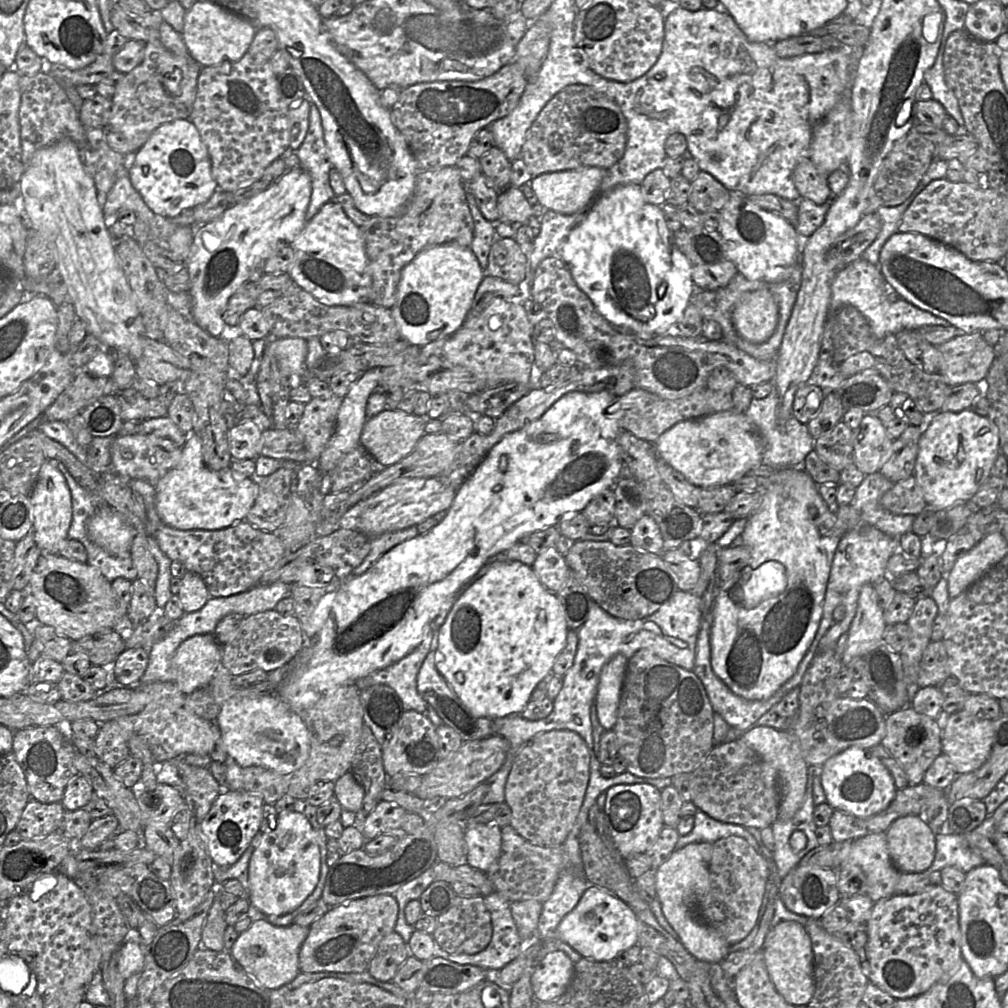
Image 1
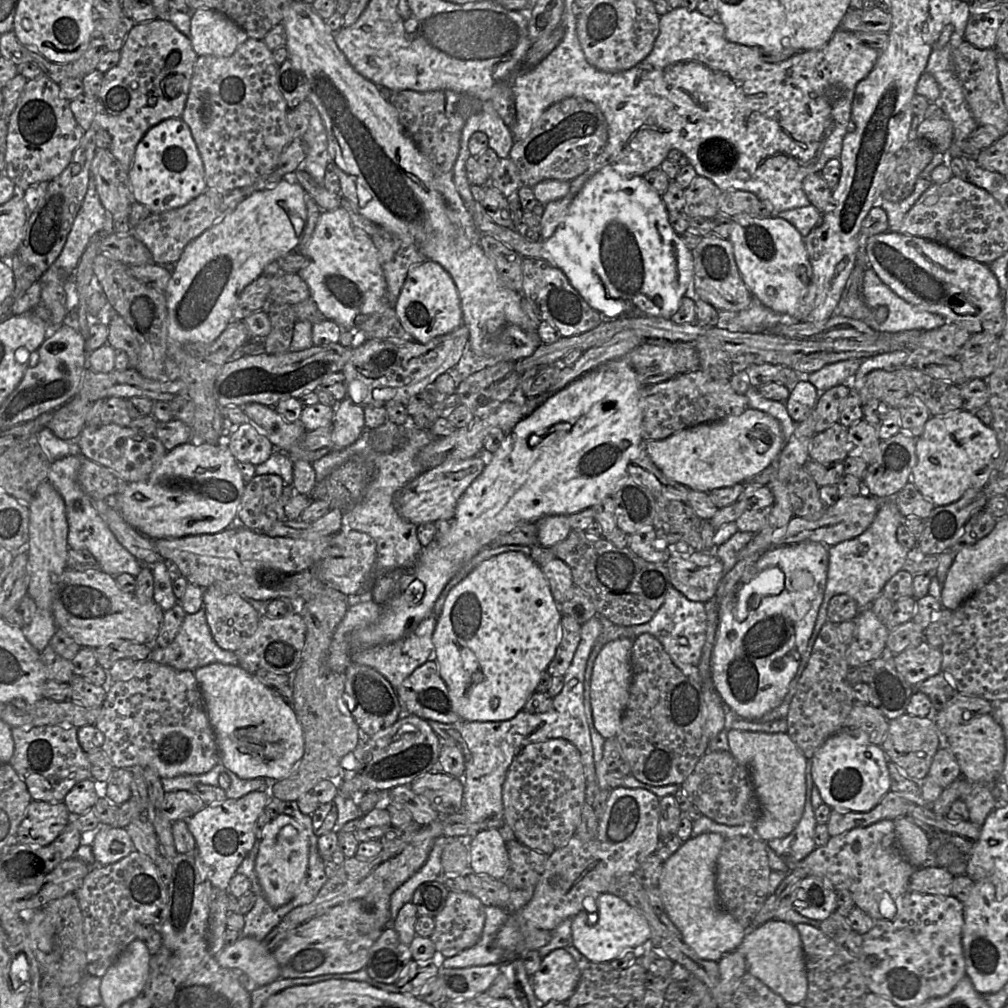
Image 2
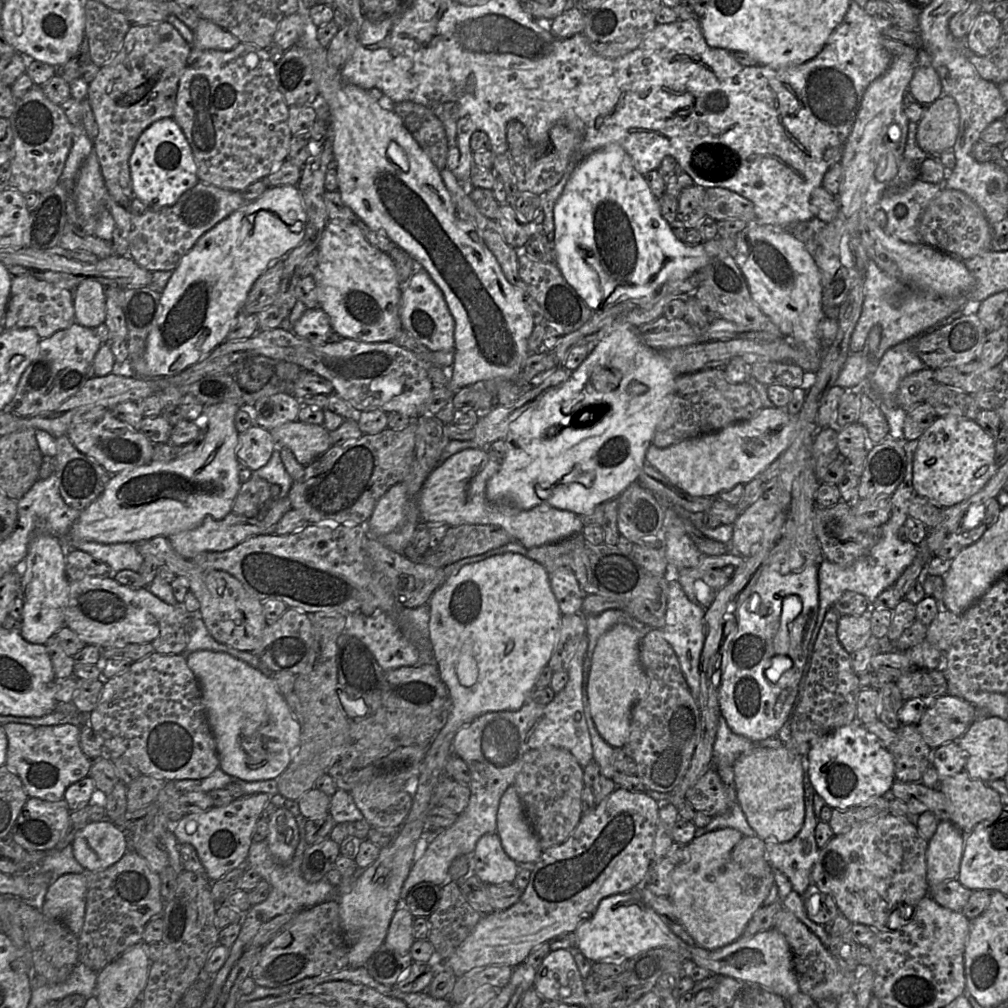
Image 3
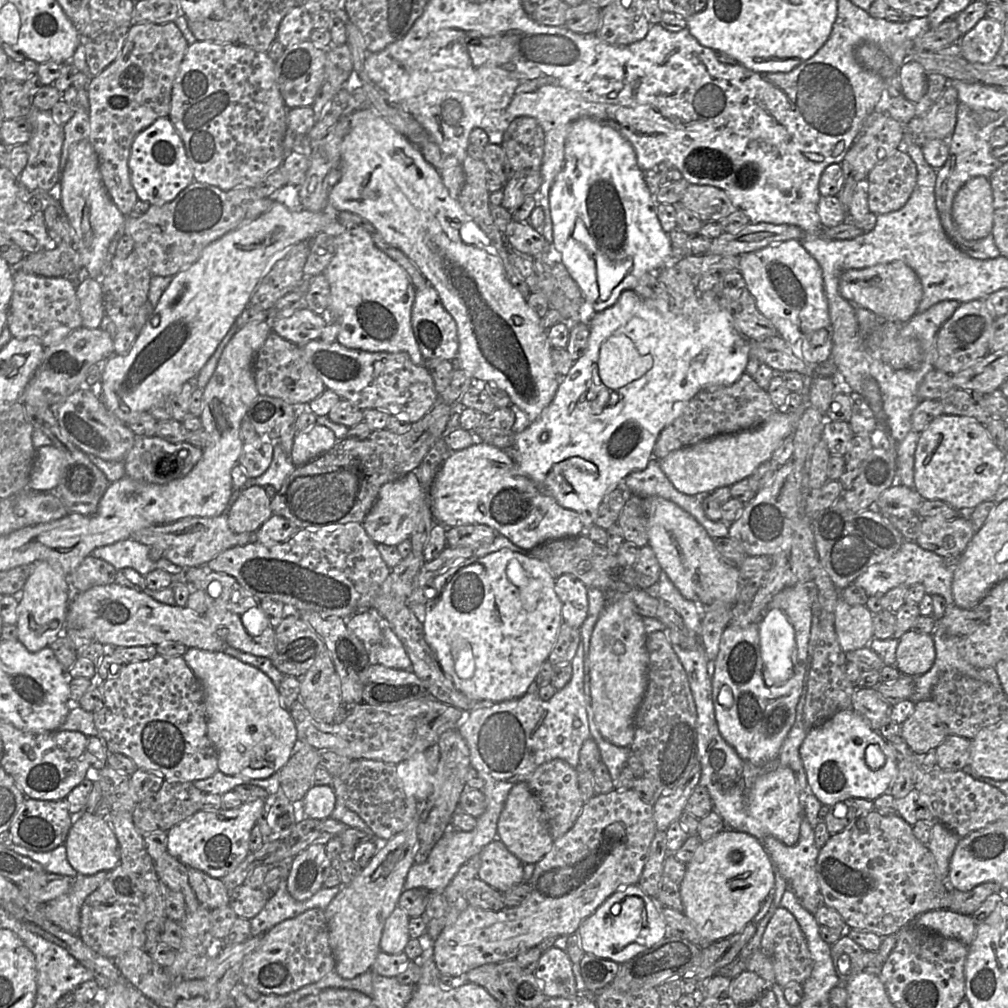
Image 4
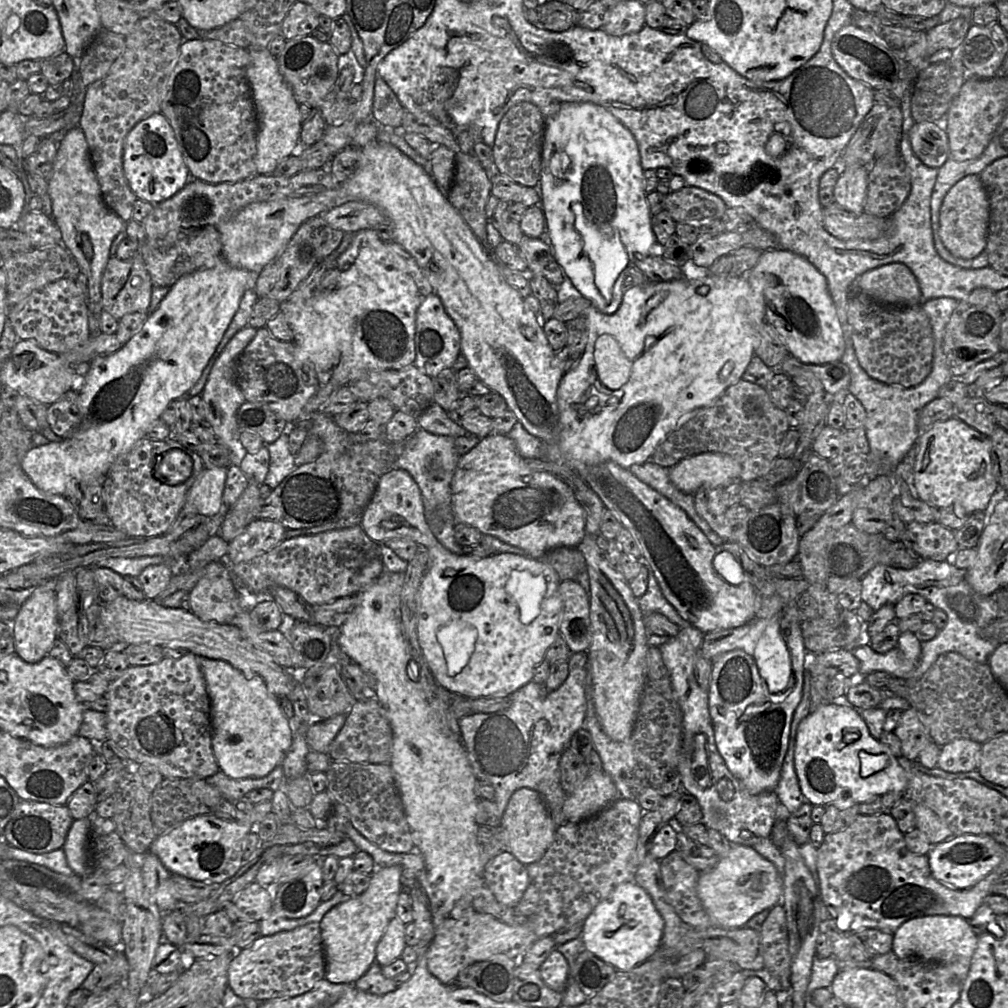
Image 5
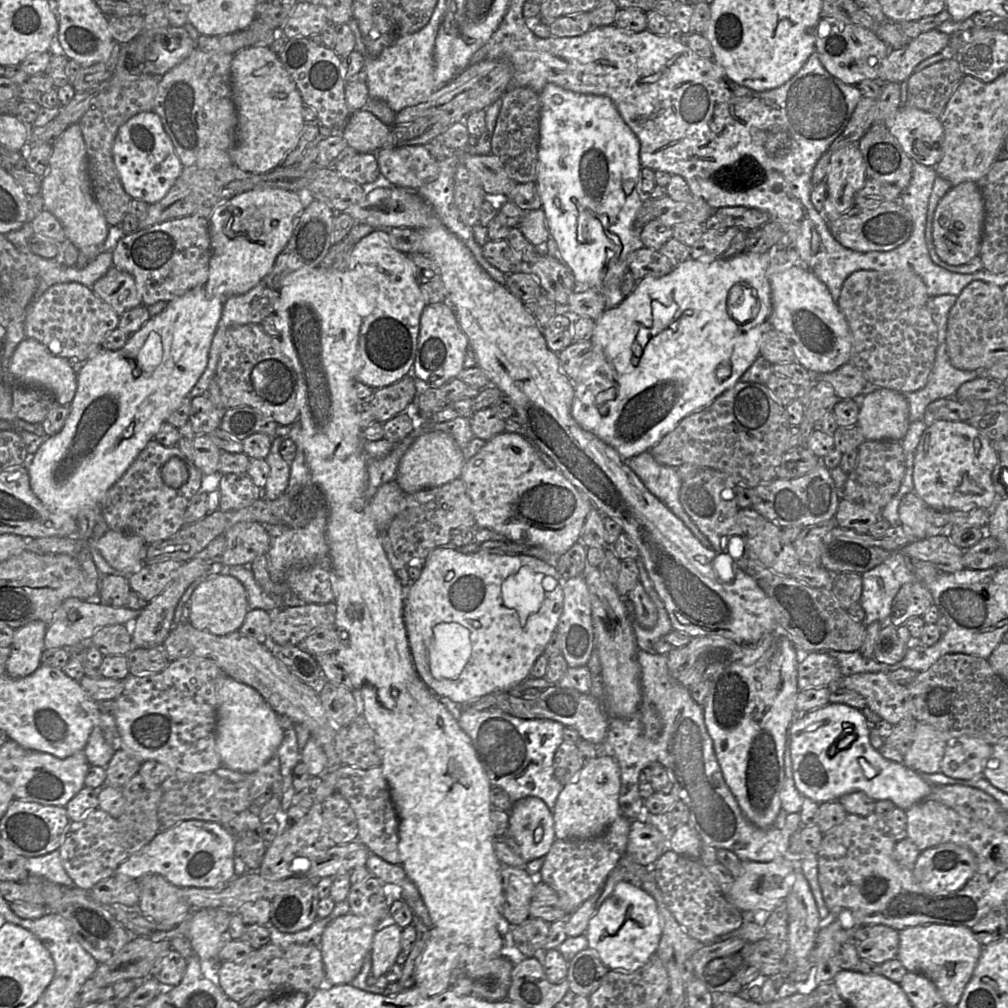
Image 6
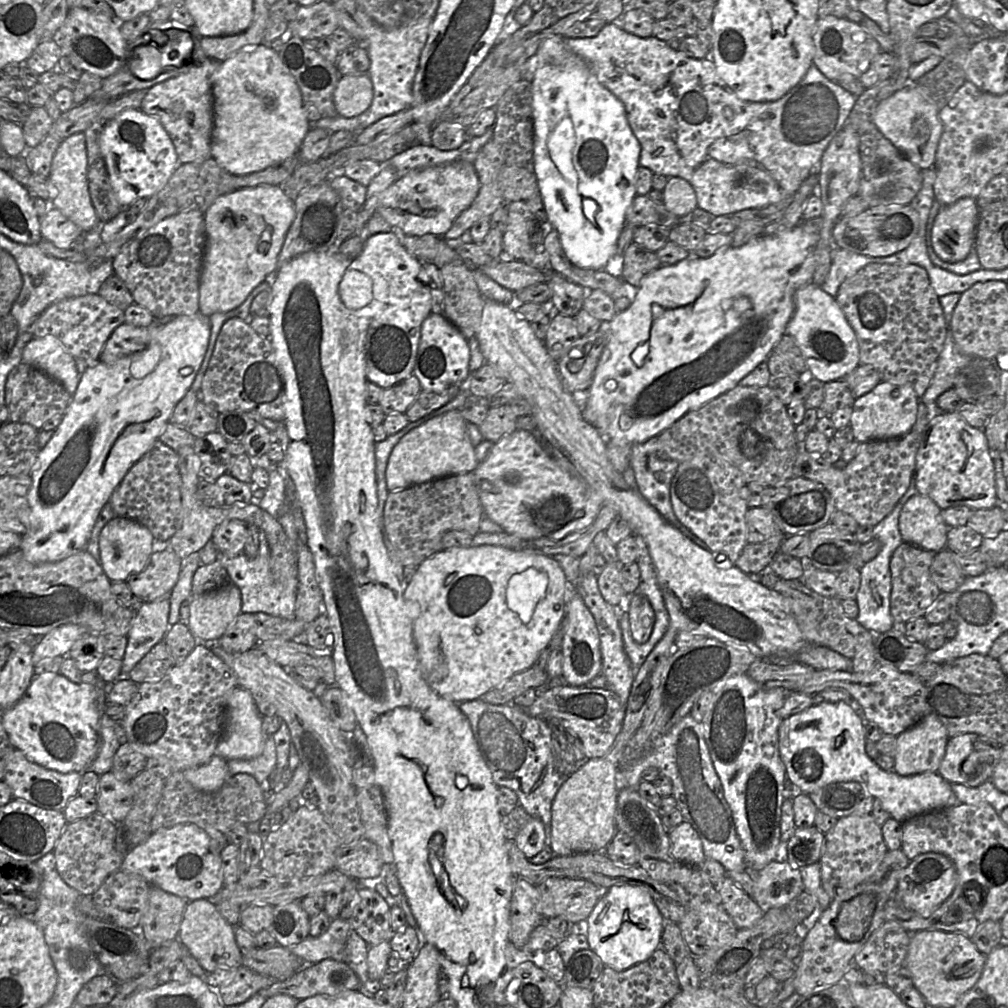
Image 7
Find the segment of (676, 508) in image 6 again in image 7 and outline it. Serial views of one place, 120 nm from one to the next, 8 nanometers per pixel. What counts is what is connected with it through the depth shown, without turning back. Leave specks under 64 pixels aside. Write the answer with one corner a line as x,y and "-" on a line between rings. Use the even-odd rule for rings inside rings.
653,437
644,443
638,443
631,446
631,467
634,470
635,479
638,486
638,492
645,500
653,506
668,522
680,530
686,537
692,540
705,551
710,552
710,547
691,530
684,526
676,517
672,503
670,487
676,474
679,462
670,459
660,459
657,456
657,437

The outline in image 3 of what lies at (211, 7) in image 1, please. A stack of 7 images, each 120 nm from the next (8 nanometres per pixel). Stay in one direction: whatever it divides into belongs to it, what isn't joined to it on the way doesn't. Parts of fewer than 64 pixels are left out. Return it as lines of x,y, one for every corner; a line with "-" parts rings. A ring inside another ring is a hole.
201,18
193,31
191,45
199,49
230,50
240,43
235,35
206,18

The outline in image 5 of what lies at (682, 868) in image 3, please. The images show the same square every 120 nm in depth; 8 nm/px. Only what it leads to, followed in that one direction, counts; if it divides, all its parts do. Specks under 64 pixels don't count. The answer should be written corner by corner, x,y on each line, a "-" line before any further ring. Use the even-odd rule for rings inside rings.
731,844
729,853
714,868
699,875
698,896
712,925
721,928
745,927
755,914
779,903
782,895
783,878
775,866
749,846

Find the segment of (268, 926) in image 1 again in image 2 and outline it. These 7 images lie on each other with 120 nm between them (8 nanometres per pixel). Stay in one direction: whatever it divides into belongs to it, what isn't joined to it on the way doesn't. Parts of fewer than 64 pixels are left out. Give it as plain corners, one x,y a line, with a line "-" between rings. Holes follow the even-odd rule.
241,932
234,944
225,946
213,956
221,967
246,973
257,987
280,978
279,965
273,951
253,937
241,937

